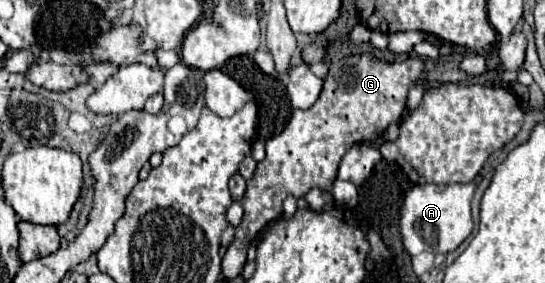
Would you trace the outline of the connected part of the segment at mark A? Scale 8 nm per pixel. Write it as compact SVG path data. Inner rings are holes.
M474 183L462 185L416 185L408 191L402 205L402 217L400 217L400 231L404 247L410 255L418 255L422 251L430 253L450 253L454 251L470 233L474 227L470 203L474 197Z

